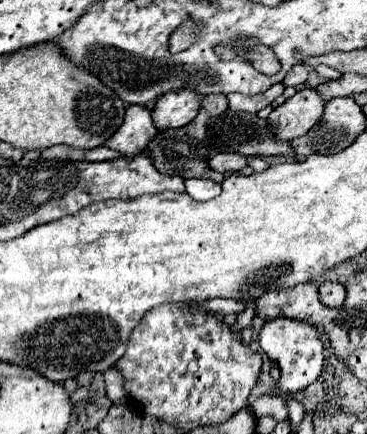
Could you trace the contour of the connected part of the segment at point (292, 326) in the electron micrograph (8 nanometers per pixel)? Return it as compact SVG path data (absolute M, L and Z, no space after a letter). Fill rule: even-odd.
M287 317L265 321L259 333L259 345L267 353L267 357L271 361L277 361L277 365L281 367L281 379L277 381L277 389L283 395L303 391L313 381L317 381L317 377L325 369L325 359L327 359L325 345L319 329L311 323L305 323L299 319L287 319Z

